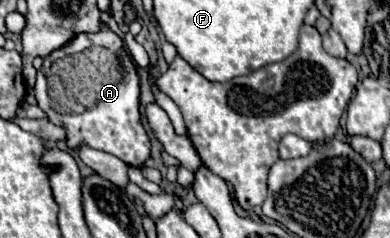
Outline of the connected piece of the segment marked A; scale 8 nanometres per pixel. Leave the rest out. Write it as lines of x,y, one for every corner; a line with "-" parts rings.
102,26
102,30
92,36
76,36
76,40
68,44
68,48
60,48
60,52
52,52
52,56
46,56
42,68
38,70
34,92
38,106
46,112
48,120
56,126
62,126
68,132
70,148
76,148
82,142
86,142
96,150
108,152
124,160
128,166
140,166
150,156
150,138
140,122
138,110
138,68
134,66
130,54
124,50
122,38
114,34
110,28

